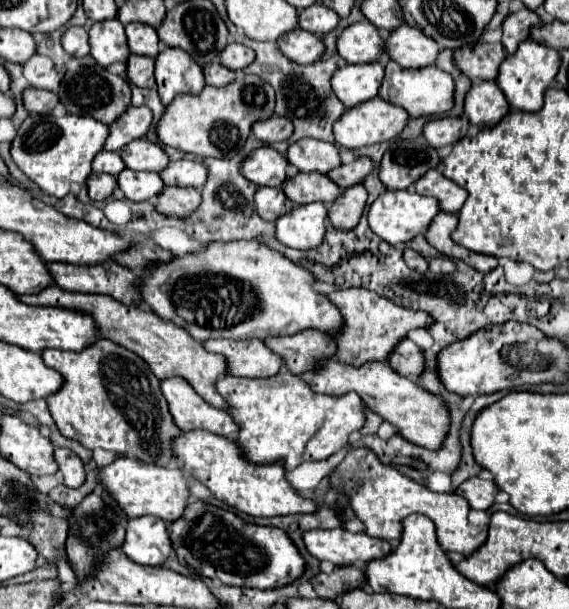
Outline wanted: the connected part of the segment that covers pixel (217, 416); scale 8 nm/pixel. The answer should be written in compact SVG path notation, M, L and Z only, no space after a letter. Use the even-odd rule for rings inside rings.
M169 378L161 382L163 396L169 402L169 410L175 424L183 430L207 430L225 438L237 436L237 424L225 410L209 406L183 378Z

